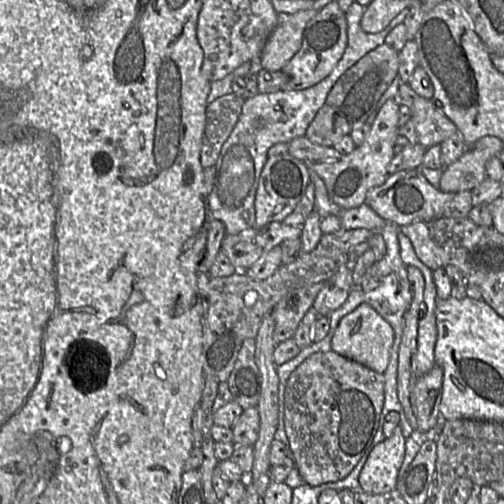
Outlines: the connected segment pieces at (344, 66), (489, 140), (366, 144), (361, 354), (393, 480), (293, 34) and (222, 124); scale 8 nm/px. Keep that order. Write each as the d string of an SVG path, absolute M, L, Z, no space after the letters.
M353 2L345 12L347 21L347 46L343 56L336 65L338 71L341 71L341 73L336 77L333 85L337 82L340 76L359 59L384 43L388 33L398 24L403 23L408 13L408 8L403 9L385 29L374 34L366 33L360 26L364 11L364 6L357 2Z
M485 136L468 147L464 154L443 169L439 182L442 192L472 191L486 178L486 163L503 149L503 142L495 136Z
M388 99L378 111L364 142L349 154L341 154L332 146L314 144L305 136L288 143L288 153L302 161L309 172L315 172L323 179L334 203L345 209L356 208L365 203L370 189L384 184L389 176L388 165L394 157L394 144L400 128L398 121L398 100Z
M362 303L340 320L331 340L331 350L378 373L384 373L393 343L392 326L370 304Z
M399 424L391 437L376 444L359 474L360 488L369 494L396 491L399 470L405 456L406 438Z
M313 9L300 10L288 14L285 22L277 24L261 53L261 66L264 70L281 70L299 51L306 25L317 12Z
M231 93L207 105L206 126L200 152L203 168L215 166L223 144L239 119L244 101L244 98Z

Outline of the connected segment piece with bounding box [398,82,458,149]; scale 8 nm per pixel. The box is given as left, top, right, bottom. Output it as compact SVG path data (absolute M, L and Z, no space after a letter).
M400 83L398 99L400 102L412 104L412 120L418 143L426 149L440 144L458 131L455 124L434 105L431 99L417 95L408 84Z

